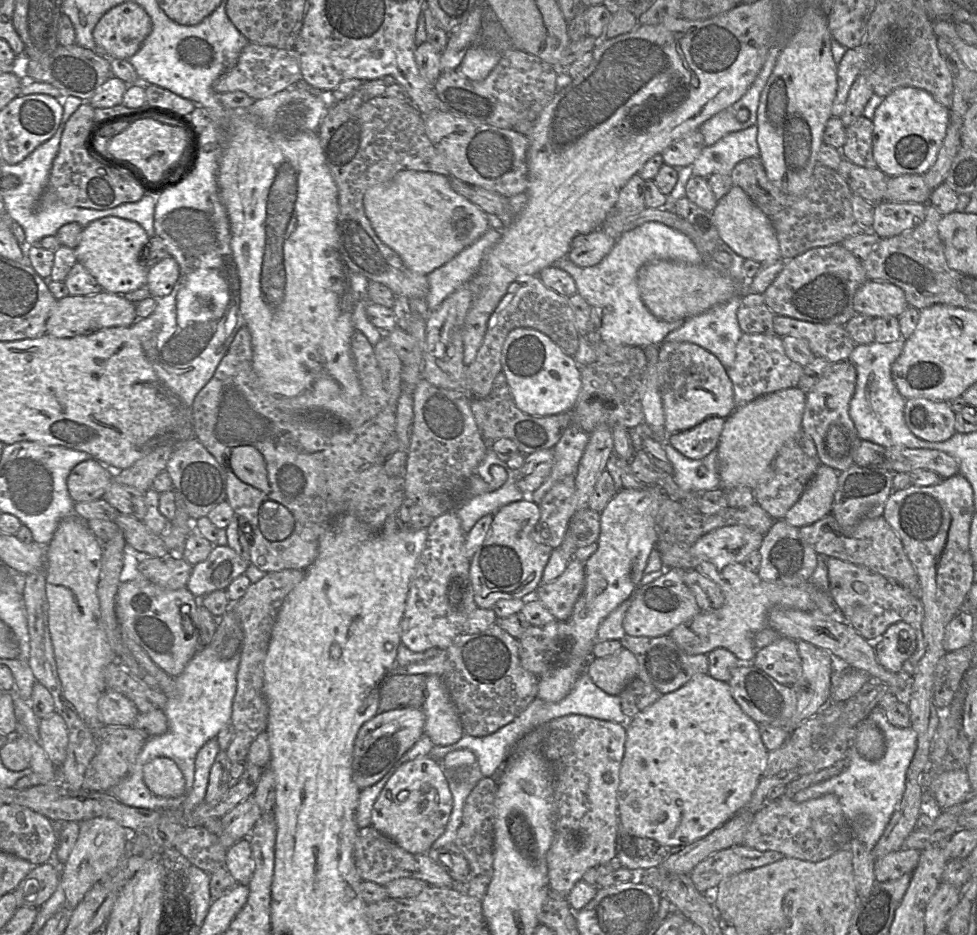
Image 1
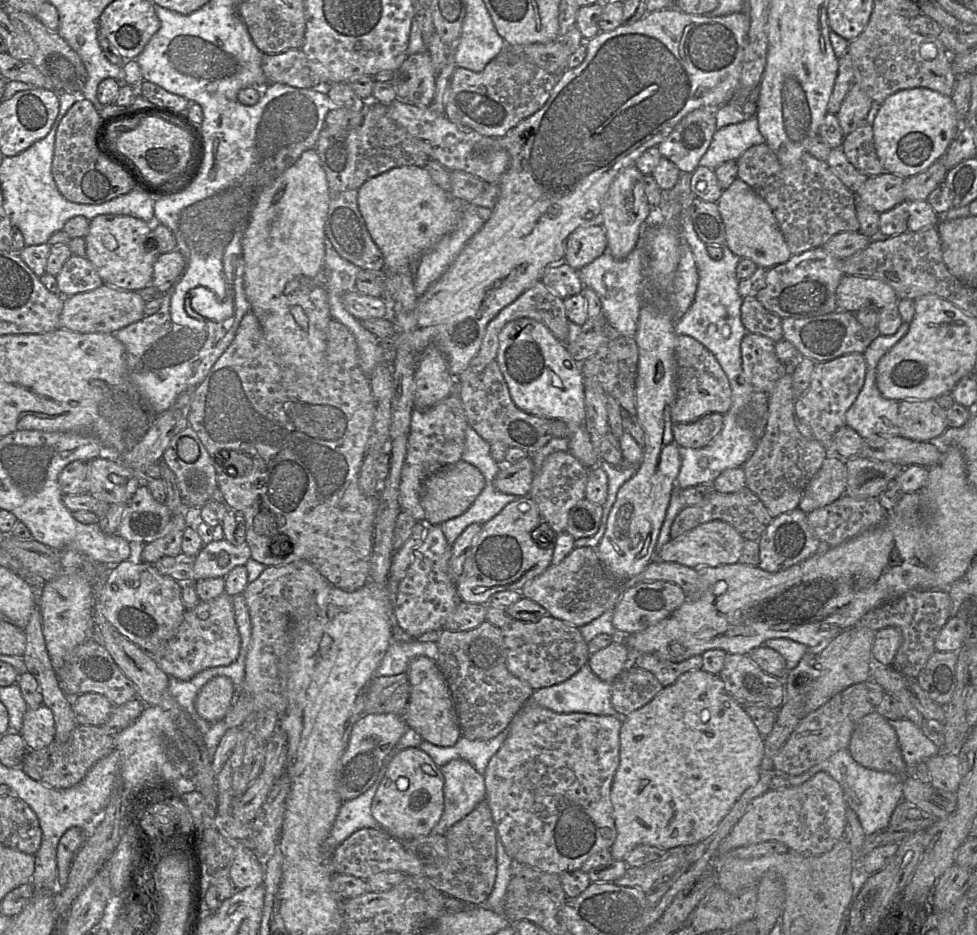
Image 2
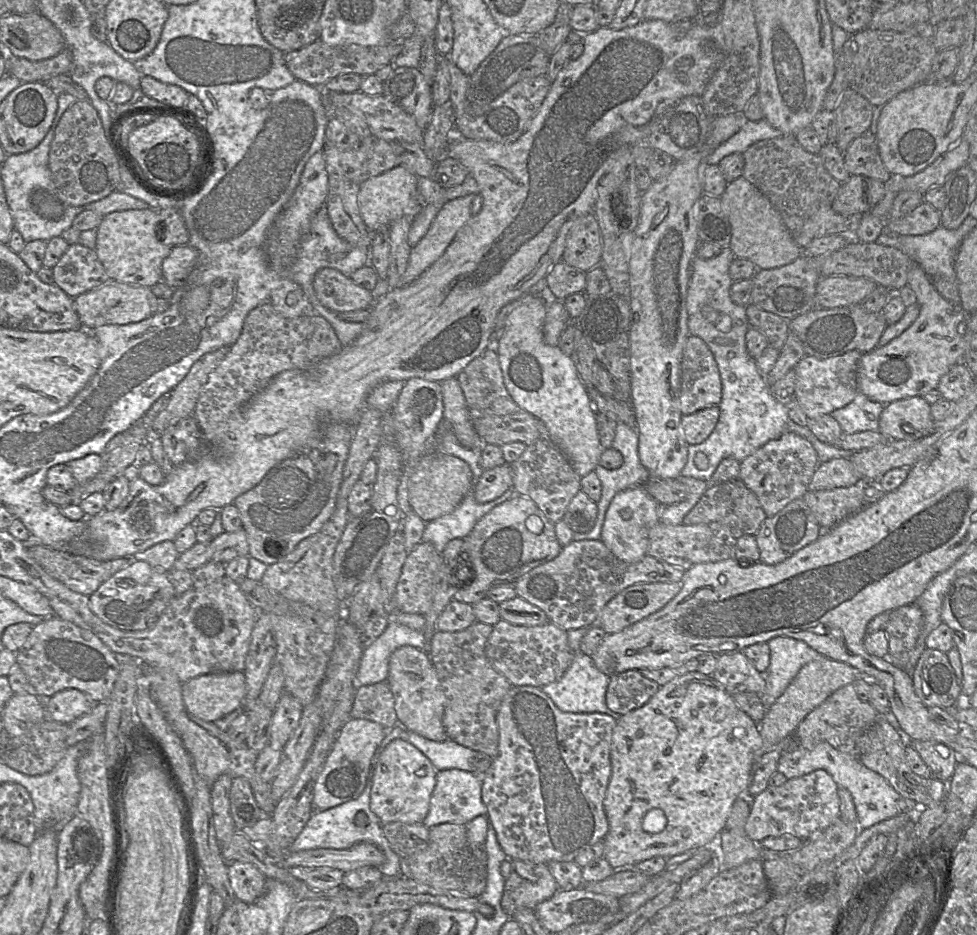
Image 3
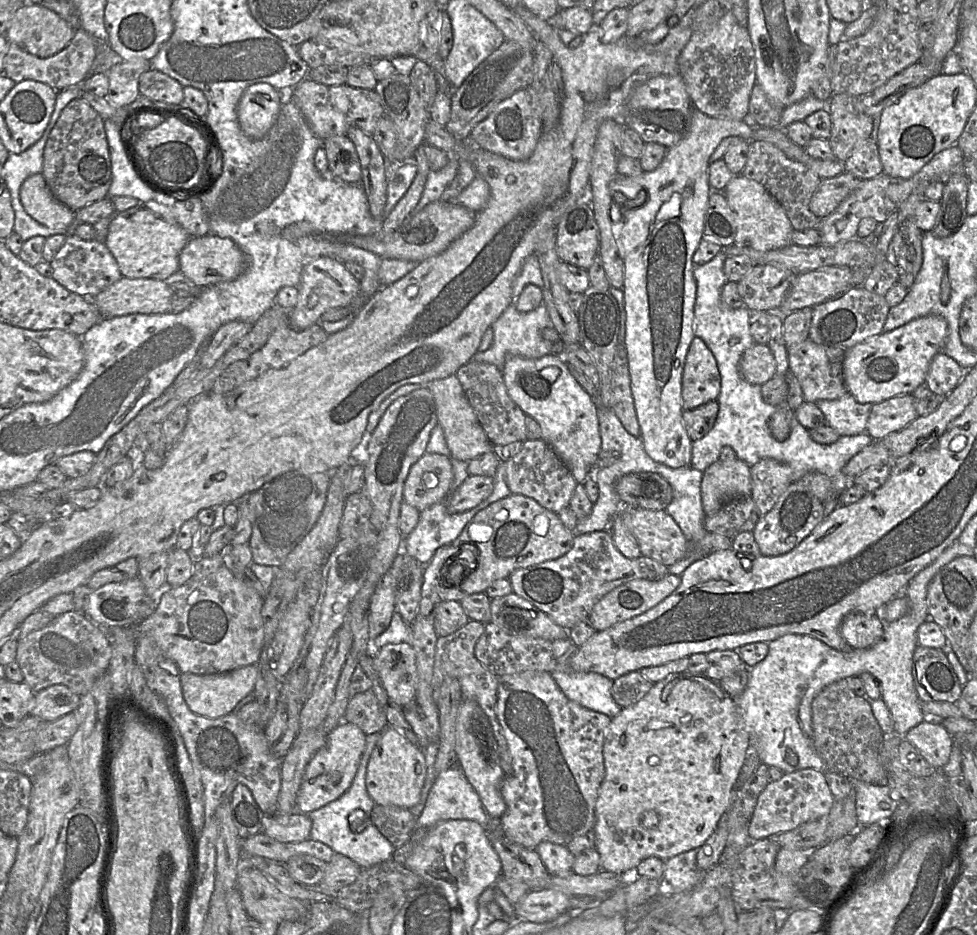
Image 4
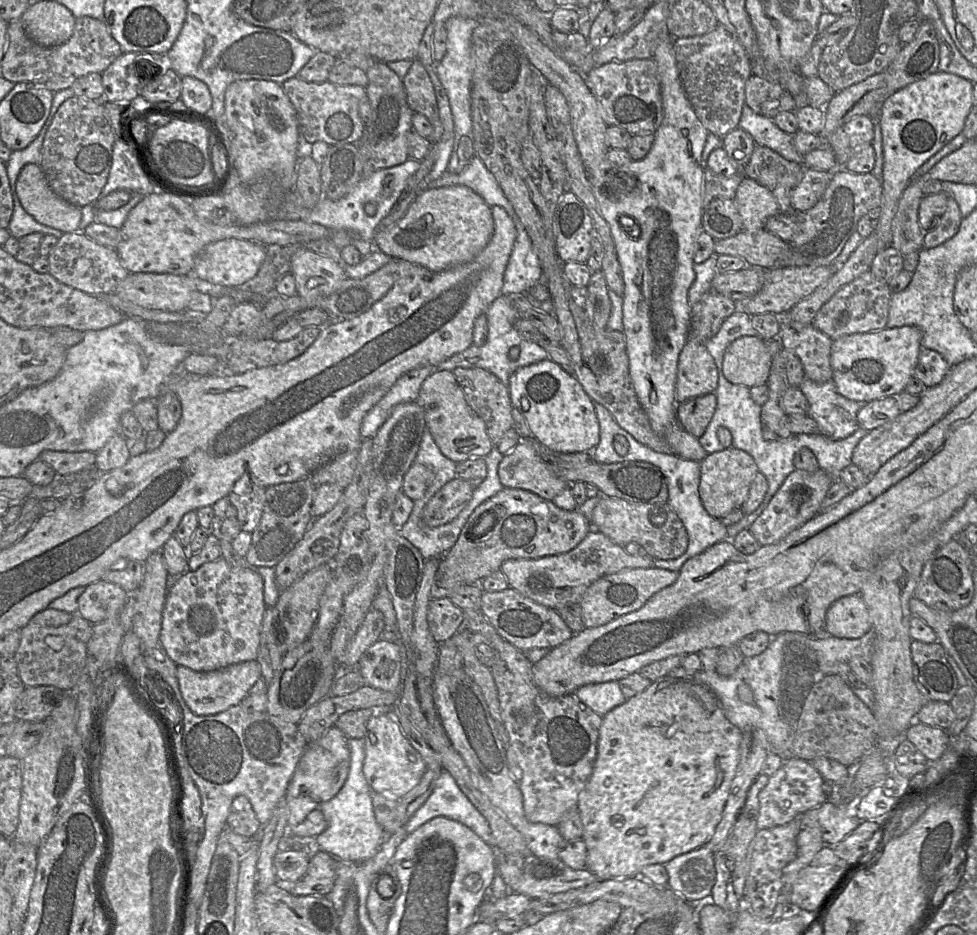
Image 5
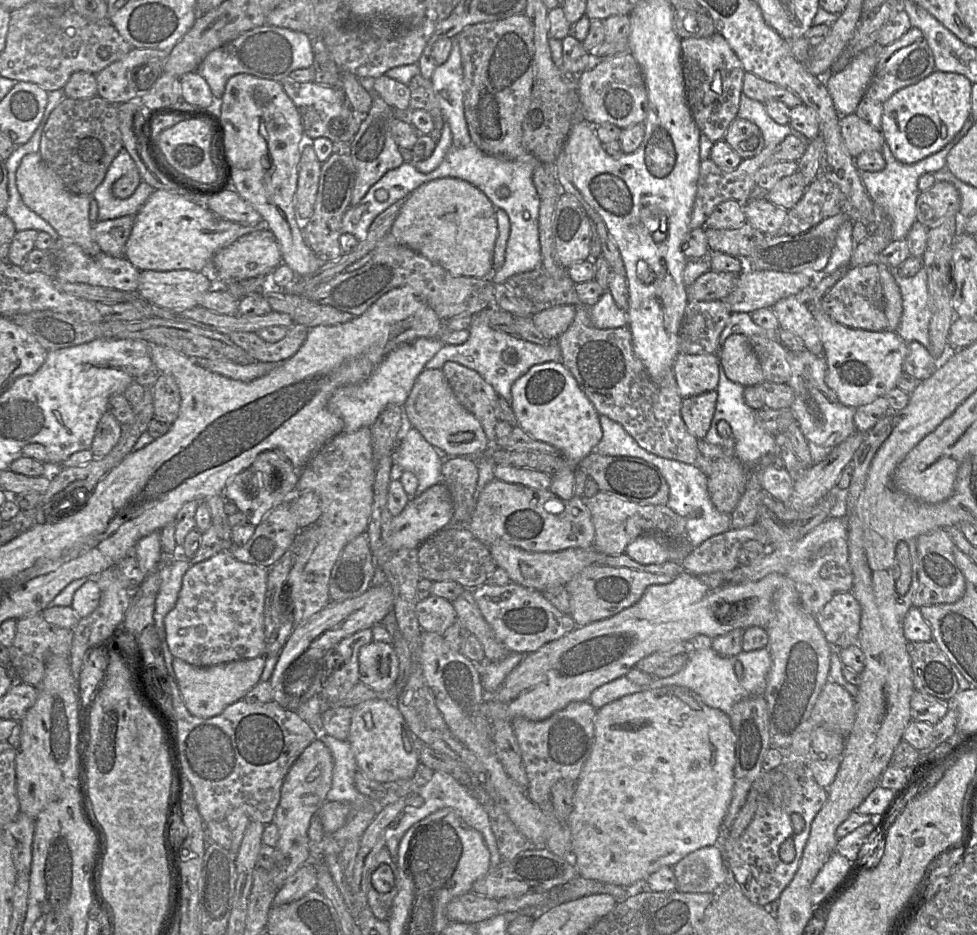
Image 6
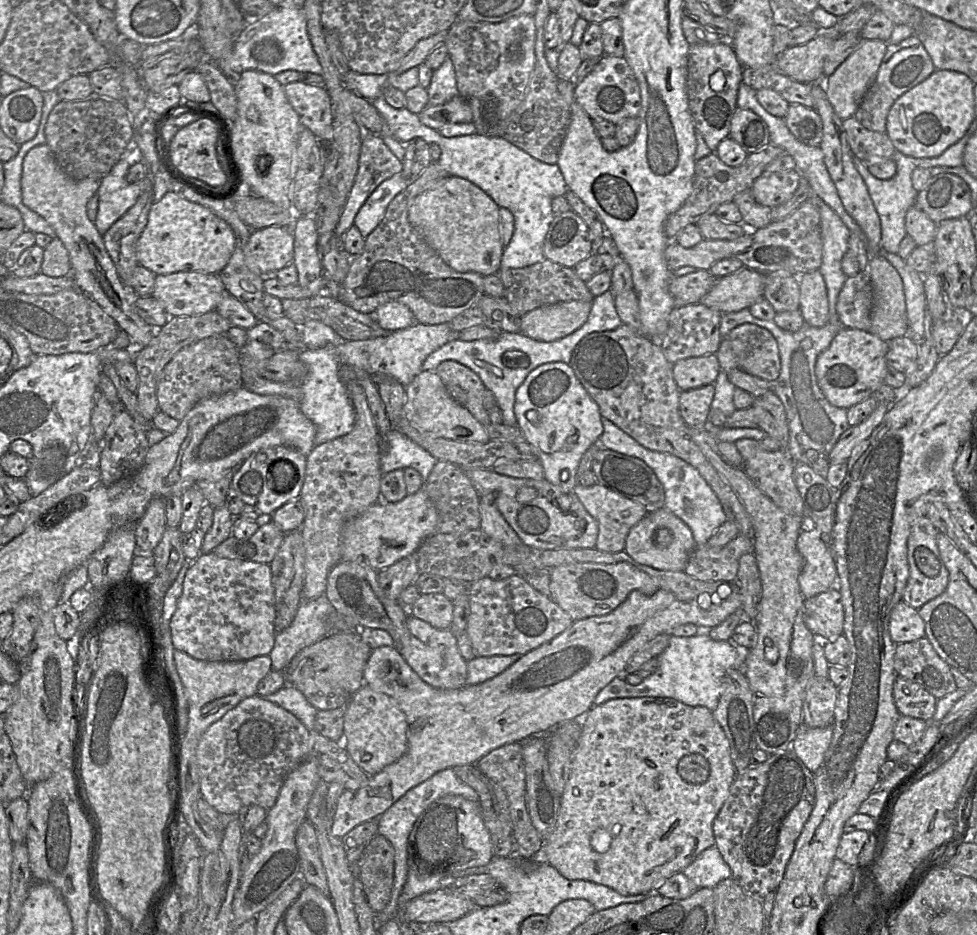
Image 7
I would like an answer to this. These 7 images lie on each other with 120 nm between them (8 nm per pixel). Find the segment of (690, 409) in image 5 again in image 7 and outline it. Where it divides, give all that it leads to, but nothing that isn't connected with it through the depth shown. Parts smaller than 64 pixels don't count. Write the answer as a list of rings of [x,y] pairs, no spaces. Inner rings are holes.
[[[713,384],[680,392],[680,415],[689,428],[703,429],[709,426],[708,418],[714,394]]]

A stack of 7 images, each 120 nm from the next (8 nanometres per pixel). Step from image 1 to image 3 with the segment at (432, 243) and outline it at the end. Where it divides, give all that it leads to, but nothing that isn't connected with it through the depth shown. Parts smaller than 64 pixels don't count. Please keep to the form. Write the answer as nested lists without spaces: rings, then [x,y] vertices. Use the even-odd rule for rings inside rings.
[[[396,166],[364,181],[358,191],[358,206],[363,221],[371,233],[406,215],[416,216],[422,209],[418,198],[417,176],[403,166]]]

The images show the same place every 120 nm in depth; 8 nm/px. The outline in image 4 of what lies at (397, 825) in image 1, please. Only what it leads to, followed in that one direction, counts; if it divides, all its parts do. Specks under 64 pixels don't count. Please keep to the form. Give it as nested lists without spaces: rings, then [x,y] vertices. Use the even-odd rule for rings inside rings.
[[[390,726],[380,733],[367,765],[367,792],[376,805],[393,805],[410,810],[420,801],[426,779],[427,754]]]

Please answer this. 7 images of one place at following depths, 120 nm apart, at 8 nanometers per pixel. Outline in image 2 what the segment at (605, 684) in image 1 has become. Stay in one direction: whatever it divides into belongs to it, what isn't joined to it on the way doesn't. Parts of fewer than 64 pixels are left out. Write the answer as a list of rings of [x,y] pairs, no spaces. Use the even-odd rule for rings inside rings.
[[[615,639],[606,648],[590,655],[588,664],[600,680],[612,683],[629,665],[629,651],[621,639]]]

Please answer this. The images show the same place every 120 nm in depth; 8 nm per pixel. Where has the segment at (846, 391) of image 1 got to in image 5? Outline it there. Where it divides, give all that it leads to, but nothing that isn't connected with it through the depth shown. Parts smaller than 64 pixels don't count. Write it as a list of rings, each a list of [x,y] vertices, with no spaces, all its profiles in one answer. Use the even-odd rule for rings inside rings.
[[[782,317],[779,340],[784,349],[800,359],[806,378],[816,383],[833,379],[830,361],[833,340],[813,324],[804,325]]]

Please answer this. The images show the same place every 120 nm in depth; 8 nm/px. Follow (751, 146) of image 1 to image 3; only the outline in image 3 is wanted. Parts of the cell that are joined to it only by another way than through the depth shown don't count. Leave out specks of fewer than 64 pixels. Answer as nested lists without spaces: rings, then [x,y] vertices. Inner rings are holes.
[[[745,120],[738,132],[721,143],[711,154],[704,164],[718,164],[722,158],[732,153],[743,153],[752,144],[769,138],[779,137],[782,132],[773,127],[767,120]]]

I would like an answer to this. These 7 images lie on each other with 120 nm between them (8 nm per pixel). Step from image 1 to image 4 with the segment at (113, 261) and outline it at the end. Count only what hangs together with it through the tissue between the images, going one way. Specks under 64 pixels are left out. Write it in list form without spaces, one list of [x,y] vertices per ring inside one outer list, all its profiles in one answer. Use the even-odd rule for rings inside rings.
[[[151,200],[115,213],[104,244],[117,261],[123,277],[165,281],[179,271],[179,255],[190,238],[168,206]]]

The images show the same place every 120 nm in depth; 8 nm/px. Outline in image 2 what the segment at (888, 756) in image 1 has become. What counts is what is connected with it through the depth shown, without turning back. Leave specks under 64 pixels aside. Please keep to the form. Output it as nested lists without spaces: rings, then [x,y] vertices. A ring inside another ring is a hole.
[[[907,719],[889,720],[894,728],[903,760],[910,773],[920,762],[940,753],[938,746],[925,734],[924,730]],[[848,749],[834,753],[801,775],[788,775],[786,780],[789,786],[799,786],[818,772],[827,772],[840,785],[847,808],[855,812],[866,836],[889,826],[896,806],[903,800],[902,776],[866,768],[852,758]]]

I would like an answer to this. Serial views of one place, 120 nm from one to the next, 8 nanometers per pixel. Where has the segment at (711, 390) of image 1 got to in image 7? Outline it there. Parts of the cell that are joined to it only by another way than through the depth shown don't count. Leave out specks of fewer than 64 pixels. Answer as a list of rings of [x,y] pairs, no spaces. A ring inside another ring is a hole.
[[[716,354],[681,359],[673,365],[673,378],[680,391],[714,384],[721,371]]]

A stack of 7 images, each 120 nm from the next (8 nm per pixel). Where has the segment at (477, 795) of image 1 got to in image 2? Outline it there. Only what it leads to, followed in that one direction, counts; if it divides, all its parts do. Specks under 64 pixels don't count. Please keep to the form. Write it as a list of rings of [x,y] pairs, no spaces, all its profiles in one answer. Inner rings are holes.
[[[485,800],[445,833],[448,854],[442,861],[424,866],[423,876],[439,891],[467,905],[482,905],[493,889],[496,877],[497,831]]]

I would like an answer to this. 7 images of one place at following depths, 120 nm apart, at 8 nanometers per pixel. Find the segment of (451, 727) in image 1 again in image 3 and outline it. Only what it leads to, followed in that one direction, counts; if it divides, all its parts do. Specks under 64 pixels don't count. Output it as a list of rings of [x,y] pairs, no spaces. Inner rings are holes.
[[[412,646],[397,648],[390,656],[387,681],[394,697],[398,724],[429,740],[445,741],[445,695],[429,655]]]

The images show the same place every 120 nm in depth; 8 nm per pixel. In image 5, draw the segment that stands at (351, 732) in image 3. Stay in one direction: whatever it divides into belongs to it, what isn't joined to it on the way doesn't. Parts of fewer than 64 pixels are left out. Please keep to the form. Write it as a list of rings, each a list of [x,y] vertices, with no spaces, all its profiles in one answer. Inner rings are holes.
[[[331,727],[320,739],[307,745],[285,794],[289,809],[289,830],[302,823],[311,811],[319,808],[339,792],[348,776],[349,767],[348,738],[337,727]]]

